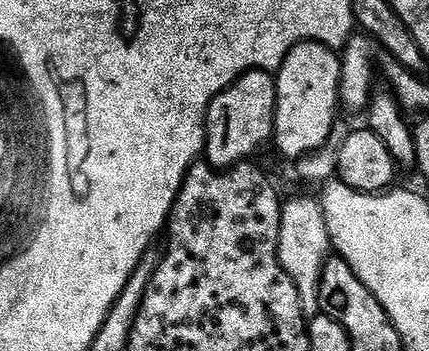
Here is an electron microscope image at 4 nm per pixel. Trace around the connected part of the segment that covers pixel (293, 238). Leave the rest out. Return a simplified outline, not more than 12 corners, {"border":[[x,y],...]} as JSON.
{"border":[[286,198],[278,259],[302,310],[319,313],[332,243],[321,201]]}

